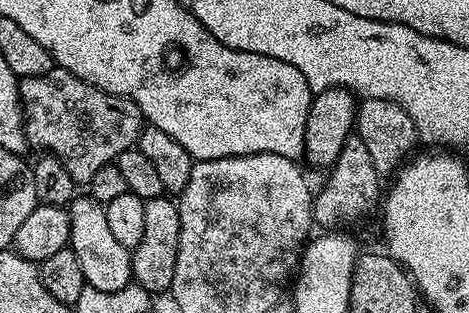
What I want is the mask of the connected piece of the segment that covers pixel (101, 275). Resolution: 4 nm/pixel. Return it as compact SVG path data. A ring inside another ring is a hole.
M78 195L67 208L70 216L69 248L80 261L82 275L88 286L98 291L119 291L132 283L131 253L114 239L109 220L105 217L106 207L90 195Z

